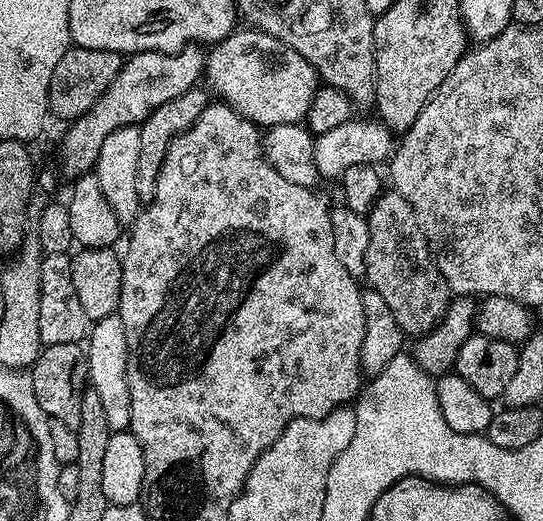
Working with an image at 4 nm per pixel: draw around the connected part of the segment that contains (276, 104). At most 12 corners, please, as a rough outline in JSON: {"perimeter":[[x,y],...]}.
{"perimeter":[[264,31],[206,52],[210,94],[260,129],[302,124],[313,65]]}

